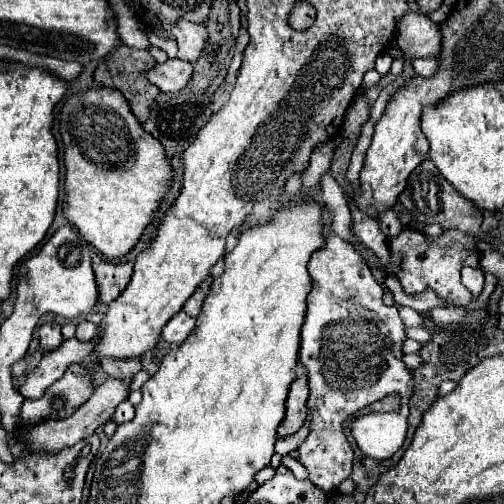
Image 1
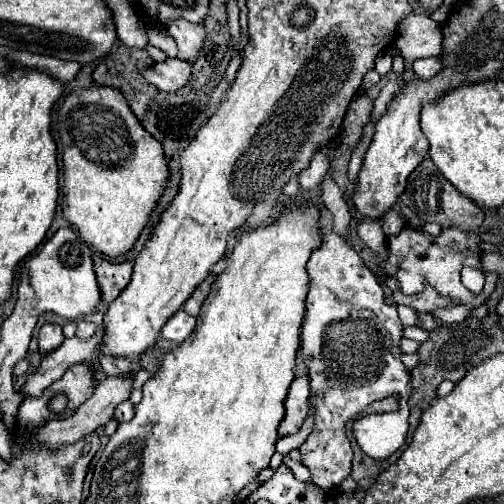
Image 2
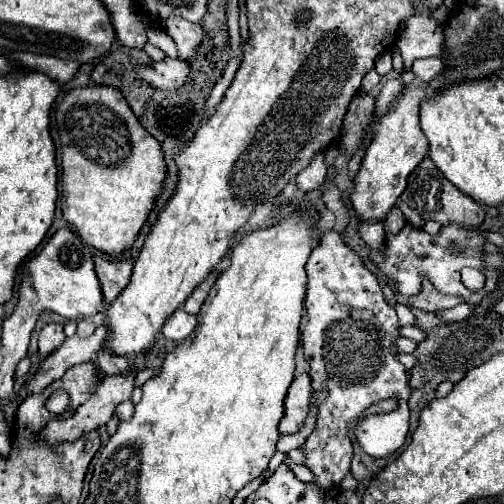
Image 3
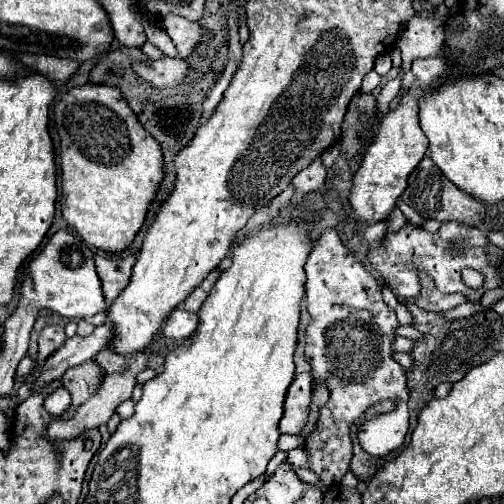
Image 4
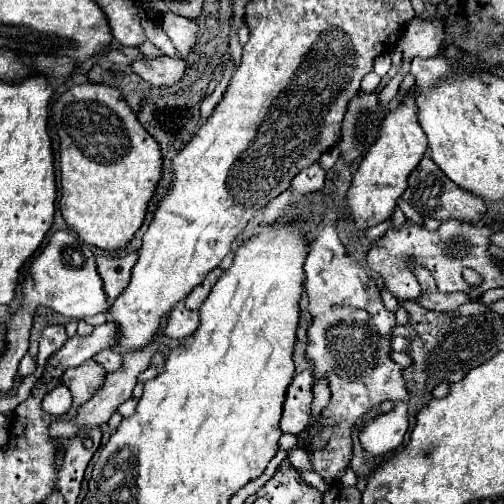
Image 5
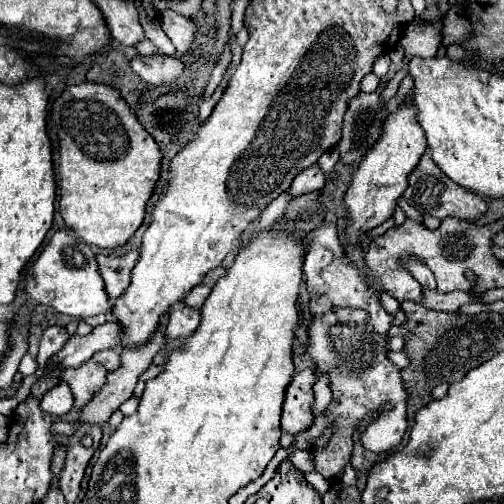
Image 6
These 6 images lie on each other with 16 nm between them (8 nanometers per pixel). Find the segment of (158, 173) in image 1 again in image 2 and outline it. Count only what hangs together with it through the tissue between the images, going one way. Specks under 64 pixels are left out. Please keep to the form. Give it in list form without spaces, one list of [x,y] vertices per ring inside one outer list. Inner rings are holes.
[[[92,86],[74,90],[60,102],[56,110],[58,134],[62,140],[62,166],[64,166],[64,198],[62,212],[72,228],[78,230],[82,240],[102,254],[116,258],[132,248],[142,228],[146,226],[158,198],[168,180],[168,164],[160,142],[150,136],[134,112],[128,108],[122,92],[108,86]]]

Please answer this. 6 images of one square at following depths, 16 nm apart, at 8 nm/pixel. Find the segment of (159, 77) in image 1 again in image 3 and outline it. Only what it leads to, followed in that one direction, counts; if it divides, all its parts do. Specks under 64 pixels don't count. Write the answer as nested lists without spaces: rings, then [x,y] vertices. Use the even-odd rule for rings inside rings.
[[[164,58],[160,62],[152,62],[152,64],[144,64],[140,68],[136,68],[136,72],[140,72],[140,76],[150,82],[154,88],[160,90],[168,90],[168,88],[178,88],[184,84],[190,66],[186,60],[180,58]]]

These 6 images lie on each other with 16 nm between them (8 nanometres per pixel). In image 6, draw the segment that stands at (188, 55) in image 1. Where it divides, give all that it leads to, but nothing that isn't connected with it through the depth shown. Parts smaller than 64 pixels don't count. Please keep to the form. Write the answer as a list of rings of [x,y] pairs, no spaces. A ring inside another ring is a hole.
[[[166,10],[164,14],[160,14],[160,26],[164,28],[166,36],[176,46],[178,54],[184,54],[190,48],[190,44],[194,40],[194,32],[196,32],[196,26],[192,24],[190,18],[184,18],[178,12]]]

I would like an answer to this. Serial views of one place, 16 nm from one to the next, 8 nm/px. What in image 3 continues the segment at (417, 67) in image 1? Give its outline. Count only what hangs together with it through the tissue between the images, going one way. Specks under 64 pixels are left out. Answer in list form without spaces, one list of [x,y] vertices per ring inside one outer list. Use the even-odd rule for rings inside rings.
[[[424,58],[424,60],[414,60],[412,64],[412,72],[416,74],[416,78],[420,80],[420,84],[430,84],[432,80],[436,80],[436,76],[446,72],[446,64],[444,58]]]

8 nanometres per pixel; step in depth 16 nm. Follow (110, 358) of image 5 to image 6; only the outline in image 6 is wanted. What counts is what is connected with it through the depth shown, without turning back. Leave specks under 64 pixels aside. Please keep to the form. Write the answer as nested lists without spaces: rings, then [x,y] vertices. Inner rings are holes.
[[[116,348],[116,350],[100,350],[100,352],[94,354],[94,360],[96,360],[98,364],[102,364],[108,372],[112,372],[112,370],[116,370],[118,364],[120,364],[120,350],[118,350],[118,348]]]

